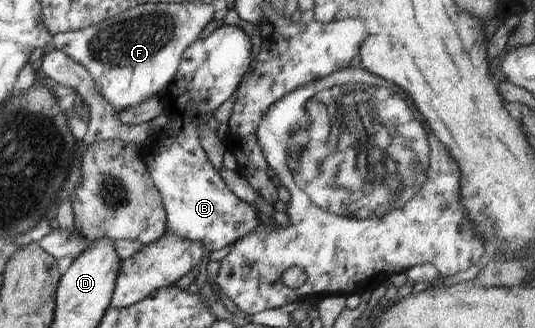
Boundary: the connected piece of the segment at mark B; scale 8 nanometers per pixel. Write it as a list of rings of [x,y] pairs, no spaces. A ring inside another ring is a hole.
[[[221,26],[205,39],[197,39],[182,54],[181,63],[174,79],[167,85],[159,97],[163,104],[163,115],[169,117],[169,128],[153,135],[154,144],[143,155],[146,160],[147,171],[163,197],[166,211],[166,231],[171,235],[199,241],[210,252],[223,249],[235,243],[239,237],[259,231],[261,227],[268,227],[267,219],[250,203],[242,201],[225,184],[223,177],[207,158],[206,149],[200,143],[199,127],[207,125],[207,119],[214,115],[214,111],[223,105],[237,87],[242,83],[243,77],[248,73],[251,65],[252,44],[249,35],[239,26]]]

